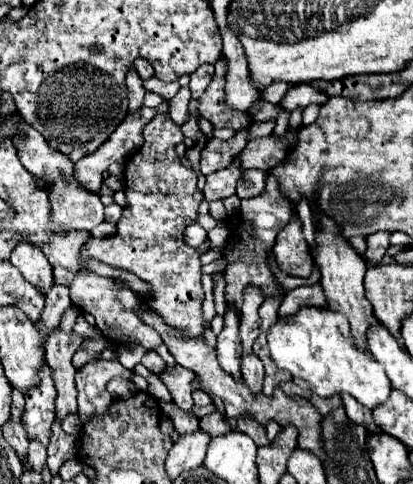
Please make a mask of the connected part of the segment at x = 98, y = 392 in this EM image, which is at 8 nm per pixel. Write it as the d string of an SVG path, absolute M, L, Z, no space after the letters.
M92 359L82 369L76 371L76 389L78 389L78 413L82 419L82 425L92 415L100 415L106 411L113 401L107 394L106 383L112 377L124 377L130 379L132 371L124 369L118 359Z

